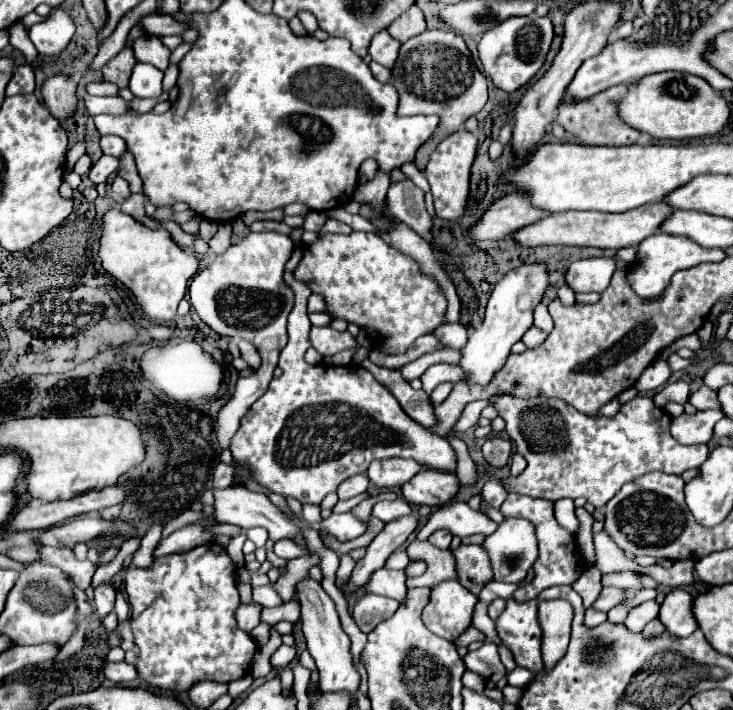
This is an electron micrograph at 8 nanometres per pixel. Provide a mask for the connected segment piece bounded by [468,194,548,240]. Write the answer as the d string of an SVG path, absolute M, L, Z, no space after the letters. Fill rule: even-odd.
M524 194L502 196L486 208L486 212L480 216L480 220L474 226L468 228L468 236L472 240L502 240L502 238L510 236L512 232L516 232L518 228L534 224L534 220L540 220L544 216L548 216L548 212L540 212L540 208L532 208L528 204L528 196L524 196Z

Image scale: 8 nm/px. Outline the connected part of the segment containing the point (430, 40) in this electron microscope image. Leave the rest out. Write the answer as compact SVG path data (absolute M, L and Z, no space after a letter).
M426 30L418 36L410 38L408 42L404 42L402 48L400 48L400 56L398 56L398 60L392 68L392 84L400 92L400 114L438 114L440 116L440 124L436 128L436 136L434 136L432 144L424 144L416 154L416 166L420 170L426 166L428 156L434 150L434 146L444 136L456 132L470 116L480 112L484 108L486 100L488 100L486 78L476 68L476 64L472 60L472 54L470 54L462 34L458 34L454 30Z

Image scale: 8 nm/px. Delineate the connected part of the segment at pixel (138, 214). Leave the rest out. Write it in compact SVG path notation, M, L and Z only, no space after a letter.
M132 194L120 208L126 212L126 214L130 214L130 216L134 216L138 222L142 222L144 226L148 226L148 228L158 228L158 224L154 222L154 220L150 220L150 218L146 218L146 212L144 212L144 202L146 202L146 196L144 194Z

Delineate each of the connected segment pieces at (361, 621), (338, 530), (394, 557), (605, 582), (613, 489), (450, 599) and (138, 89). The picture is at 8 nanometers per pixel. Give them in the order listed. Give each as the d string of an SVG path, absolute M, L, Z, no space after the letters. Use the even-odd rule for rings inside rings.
M366 594L358 598L358 602L352 608L352 618L358 624L362 632L372 632L382 620L390 618L396 612L398 604L392 598L376 596L376 594Z
M352 512L330 514L320 520L320 532L336 538L338 542L346 542L362 536L366 532L366 522L360 522Z
M397 550L389 556L388 560L385 563L385 567L394 570L402 570L409 563L410 560L405 550Z
M614 572L614 574L604 574L602 576L602 586L612 586L612 588L642 588L638 582L636 574L632 572Z
M496 396L490 398L492 406L506 420L506 434L516 444L518 452L526 458L528 466L520 476L508 476L500 480L506 492L526 494L532 498L558 500L558 498L586 498L596 508L602 508L626 482L634 482L636 478L648 472L664 472L664 474L682 474L690 468L698 468L706 458L710 448L706 444L682 446L670 434L670 416L666 410L658 408L652 398L636 396L628 404L620 408L620 412L612 418L592 418L576 412L570 404L562 404L556 398L512 398L512 396Z
M444 580L432 586L430 602L422 610L424 626L446 640L454 640L472 624L476 596L458 580Z
M138 62L130 78L130 90L136 98L158 98L162 94L164 72L152 64Z

